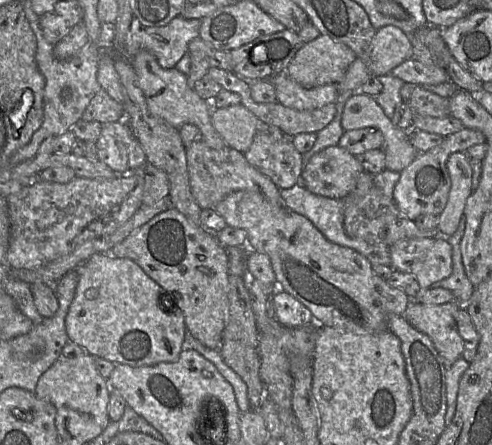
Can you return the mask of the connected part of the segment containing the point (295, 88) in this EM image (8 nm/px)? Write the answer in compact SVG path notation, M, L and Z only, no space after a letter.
M286 74L271 80L275 87L277 102L299 111L313 111L338 99L338 85L327 84L305 88Z

